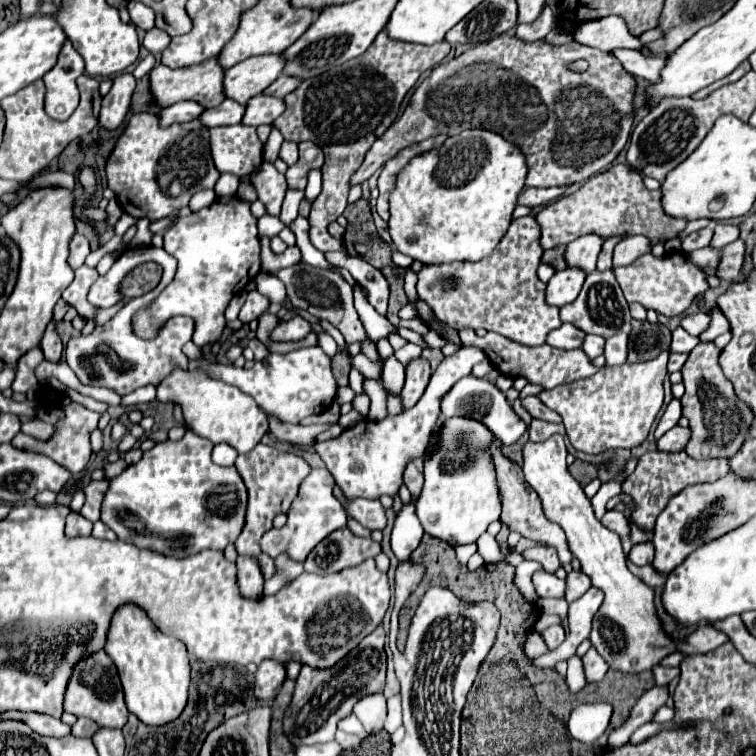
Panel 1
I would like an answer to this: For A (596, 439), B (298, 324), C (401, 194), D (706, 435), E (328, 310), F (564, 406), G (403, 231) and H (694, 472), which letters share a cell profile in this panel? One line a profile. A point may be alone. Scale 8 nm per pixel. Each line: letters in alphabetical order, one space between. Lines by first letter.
A F
B
C G
D
E
H

